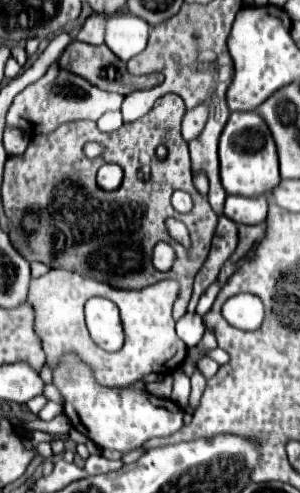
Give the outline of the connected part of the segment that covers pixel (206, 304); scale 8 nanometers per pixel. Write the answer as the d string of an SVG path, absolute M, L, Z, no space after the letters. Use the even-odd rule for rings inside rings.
M215 282L215 284L211 284L209 290L201 296L201 300L199 300L199 304L197 304L196 308L196 312L199 316L205 316L205 314L210 310L213 305L213 300L215 300L215 296L217 296L217 292L219 292L219 284Z

